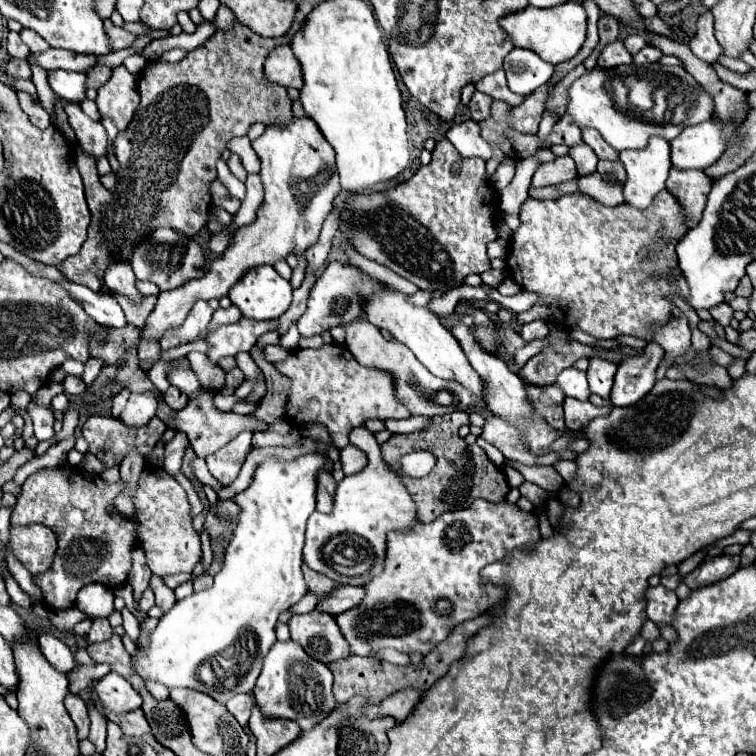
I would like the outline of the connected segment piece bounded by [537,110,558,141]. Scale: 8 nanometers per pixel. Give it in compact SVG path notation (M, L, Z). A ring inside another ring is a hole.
M547 110L544 111L539 125L539 130L537 132L538 137L540 137L542 141L544 141L545 138L552 132L553 126L557 120L557 115L555 113Z

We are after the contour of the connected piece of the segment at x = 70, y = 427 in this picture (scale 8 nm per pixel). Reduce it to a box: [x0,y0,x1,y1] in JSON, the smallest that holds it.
[56,409,79,439]

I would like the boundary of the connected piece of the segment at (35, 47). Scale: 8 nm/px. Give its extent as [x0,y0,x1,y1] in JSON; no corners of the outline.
[20,29,50,53]

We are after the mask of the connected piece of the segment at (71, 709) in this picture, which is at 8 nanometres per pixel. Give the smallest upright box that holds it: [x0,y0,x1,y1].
[66,693,90,739]

